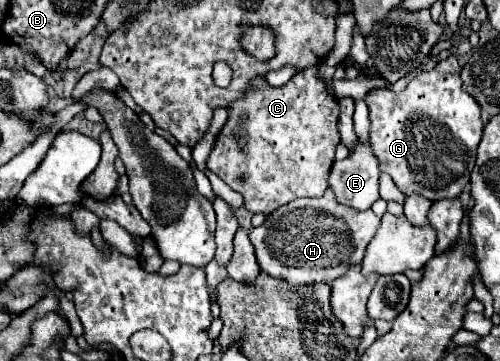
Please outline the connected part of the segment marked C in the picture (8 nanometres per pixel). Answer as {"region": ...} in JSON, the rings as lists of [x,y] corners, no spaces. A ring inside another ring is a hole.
{"region":[[[306,68],[294,74],[290,82],[280,88],[270,86],[264,78],[254,80],[244,98],[228,106],[228,112],[230,118],[218,134],[214,150],[208,158],[208,168],[216,176],[220,176],[232,190],[244,196],[244,206],[250,212],[262,212],[268,216],[294,198],[318,198],[324,194],[324,190],[328,188],[326,180],[334,164],[334,150],[340,142],[340,134],[336,130],[338,102],[326,92],[324,82],[318,78],[318,68]]]}

